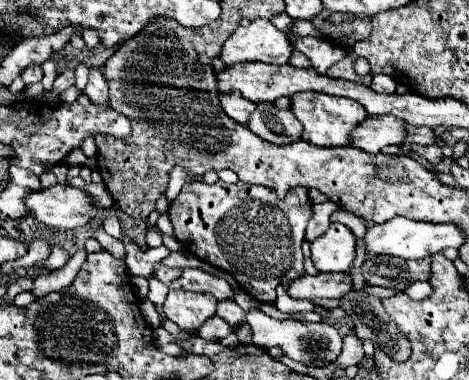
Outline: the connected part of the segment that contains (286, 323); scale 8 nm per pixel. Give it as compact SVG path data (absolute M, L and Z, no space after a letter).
M251 310L246 313L246 322L251 326L253 344L259 344L263 348L279 346L285 356L289 356L297 362L303 362L303 364L311 364L315 360L335 360L341 352L341 336L327 322L305 324L305 322L297 322L297 320L275 320L259 310Z

